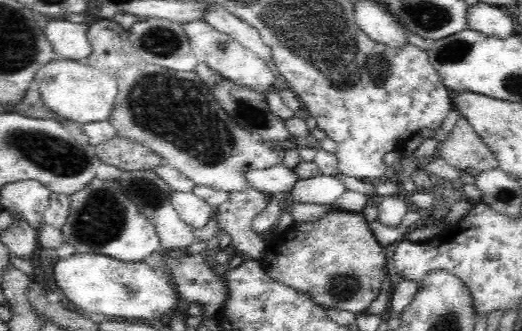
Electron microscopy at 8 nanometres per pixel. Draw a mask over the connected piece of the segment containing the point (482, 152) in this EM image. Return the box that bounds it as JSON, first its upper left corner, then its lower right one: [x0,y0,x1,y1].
[439,116,498,171]

